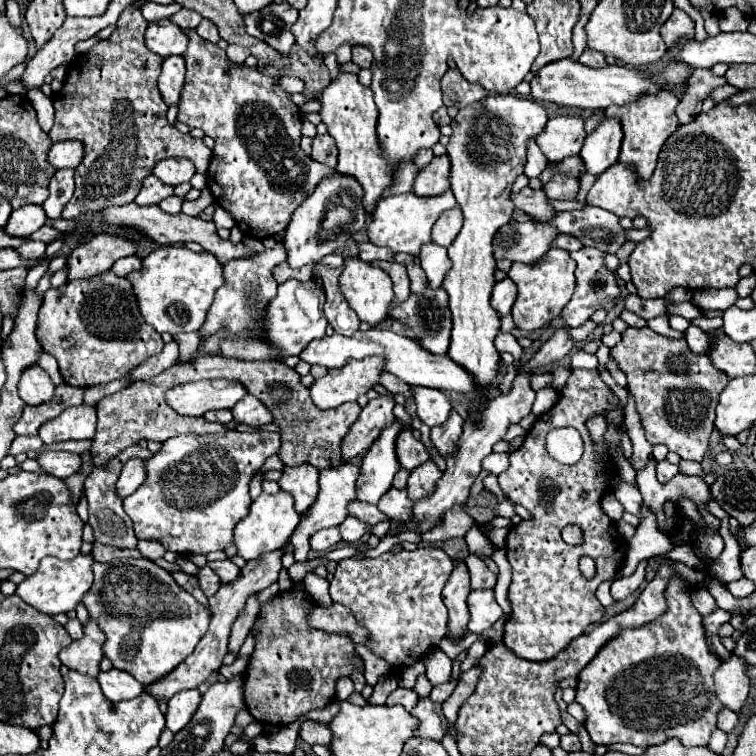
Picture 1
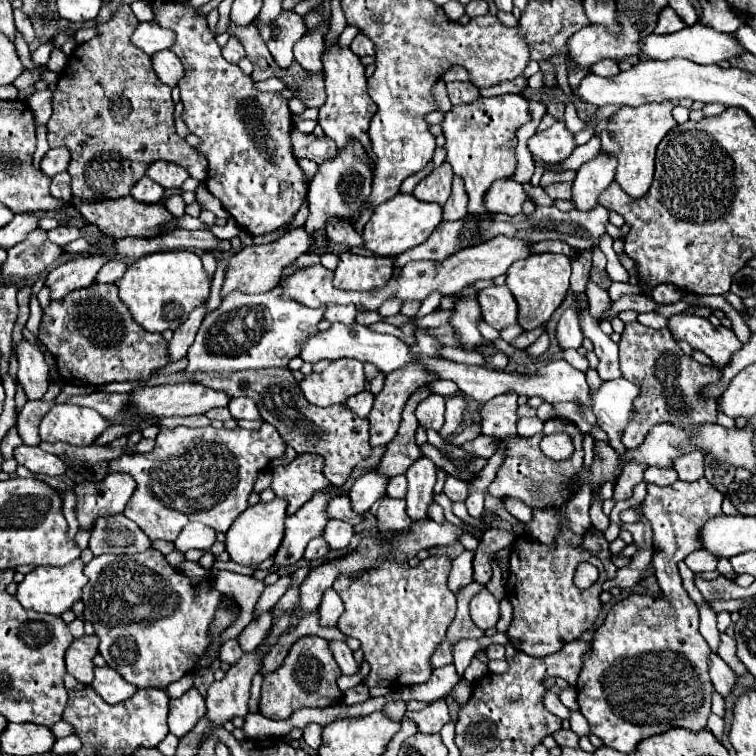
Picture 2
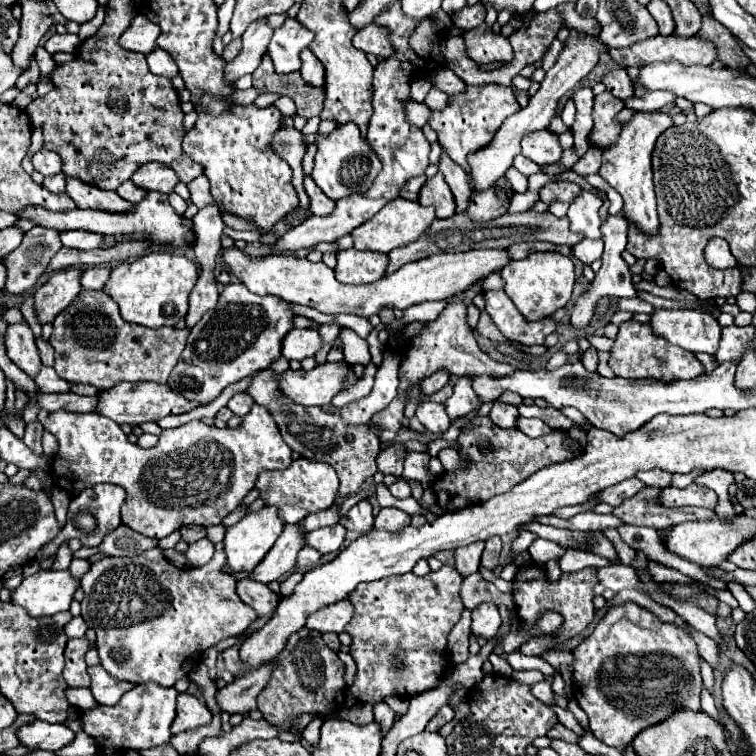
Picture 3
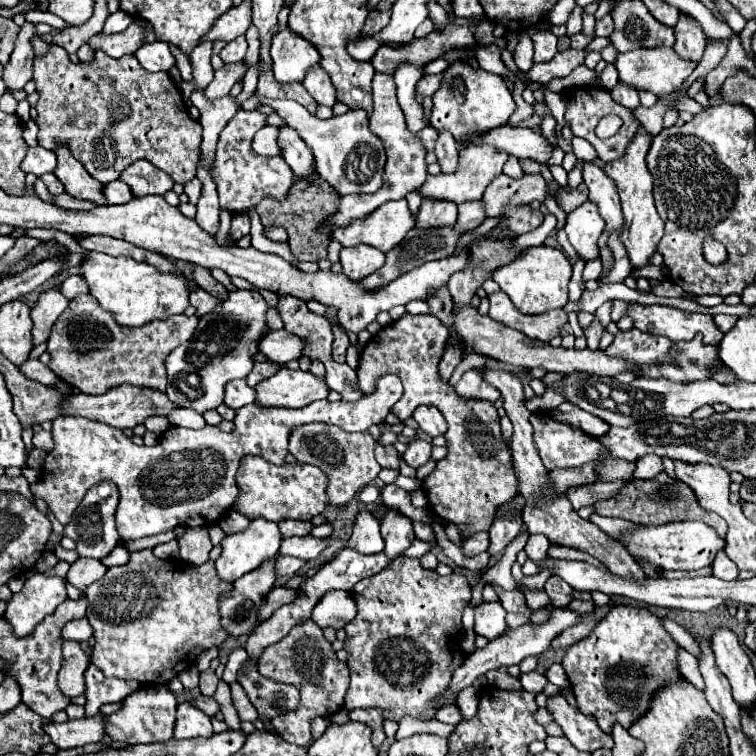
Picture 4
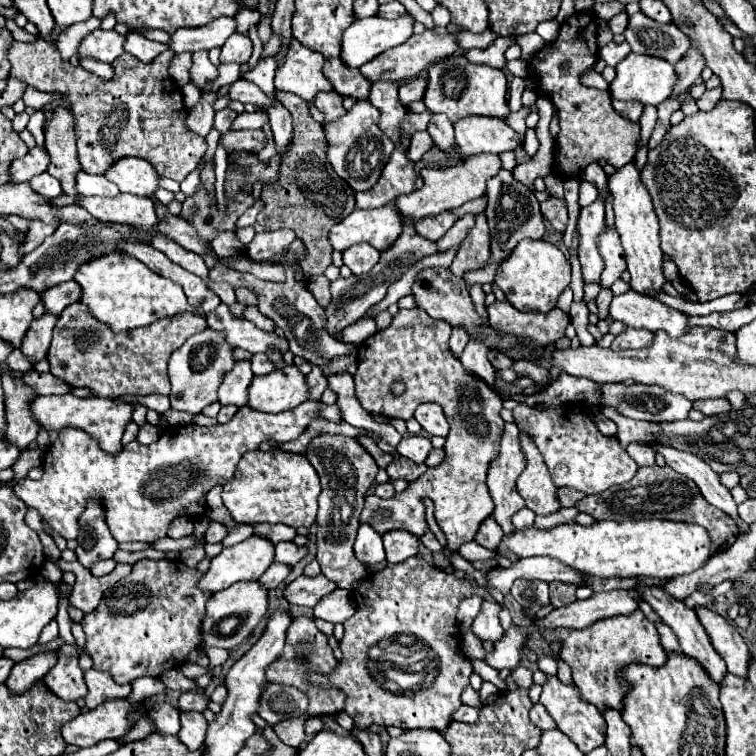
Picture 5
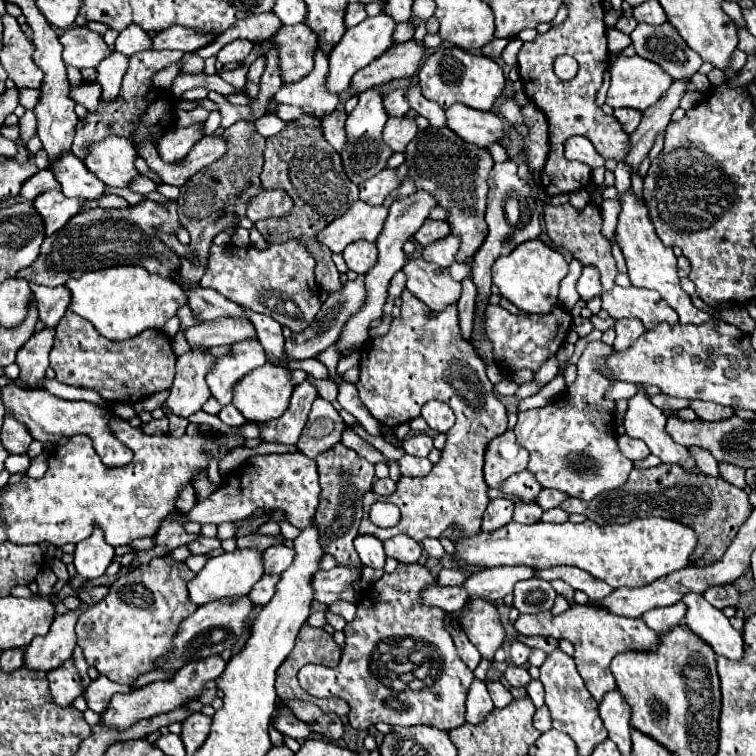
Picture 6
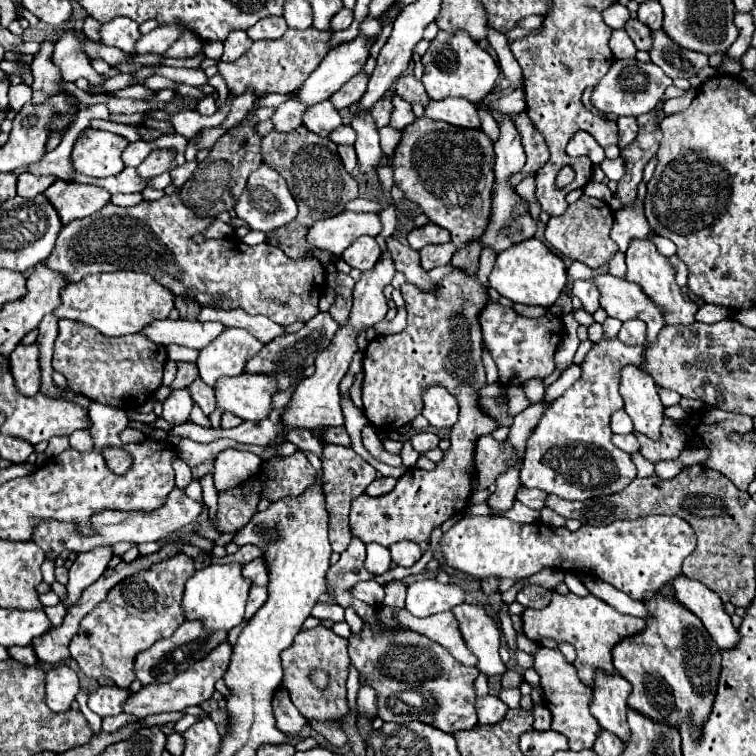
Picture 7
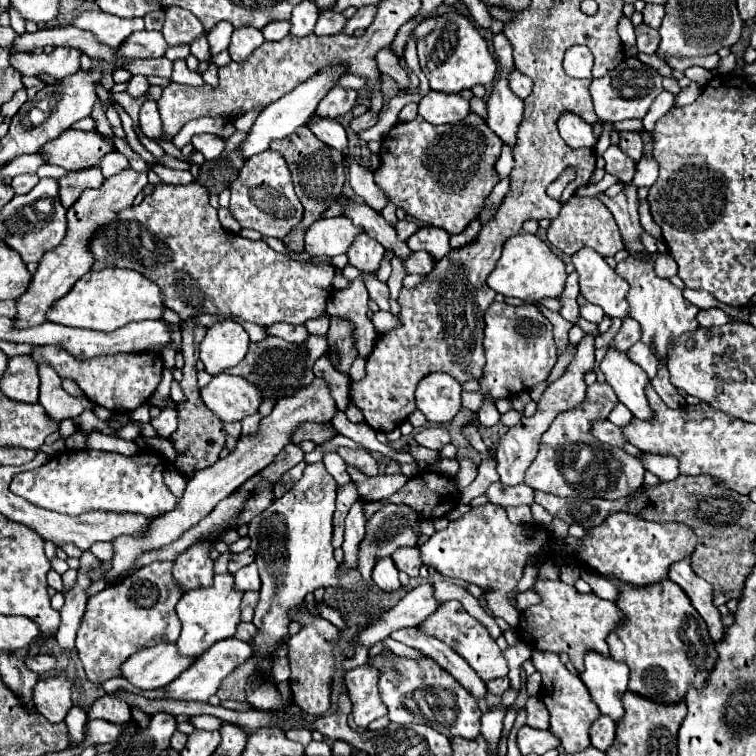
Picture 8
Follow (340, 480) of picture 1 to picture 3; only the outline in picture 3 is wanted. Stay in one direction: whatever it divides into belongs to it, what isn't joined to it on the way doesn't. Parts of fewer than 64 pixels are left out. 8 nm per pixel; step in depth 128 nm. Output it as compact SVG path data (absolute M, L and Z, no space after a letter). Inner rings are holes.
M284 524L280 538L272 546L272 552L268 552L268 556L254 568L250 578L268 584L282 578L286 572L292 572L298 552L304 548L304 540L306 532L300 528L300 524Z

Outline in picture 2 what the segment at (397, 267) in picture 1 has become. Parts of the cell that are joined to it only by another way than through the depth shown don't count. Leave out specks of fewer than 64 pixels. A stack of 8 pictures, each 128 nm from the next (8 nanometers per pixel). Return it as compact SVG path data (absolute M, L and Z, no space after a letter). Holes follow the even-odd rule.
M390 298L390 300L386 300L386 302L378 308L378 312L380 312L382 316L394 316L394 314L400 312L400 308L402 308L402 302L400 302L398 298Z

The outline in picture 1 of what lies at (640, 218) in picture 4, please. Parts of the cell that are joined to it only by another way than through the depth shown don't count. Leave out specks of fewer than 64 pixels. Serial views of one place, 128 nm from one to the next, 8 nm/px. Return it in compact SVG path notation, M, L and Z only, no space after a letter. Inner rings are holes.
M666 90L666 92L658 92L658 94L640 96L634 104L606 108L606 114L618 116L622 120L622 126L624 126L624 140L622 140L618 162L636 166L636 172L642 180L648 180L652 176L660 148L664 146L666 138L678 128L678 118L676 118L676 112L674 112L678 102L680 100L678 100L676 92Z

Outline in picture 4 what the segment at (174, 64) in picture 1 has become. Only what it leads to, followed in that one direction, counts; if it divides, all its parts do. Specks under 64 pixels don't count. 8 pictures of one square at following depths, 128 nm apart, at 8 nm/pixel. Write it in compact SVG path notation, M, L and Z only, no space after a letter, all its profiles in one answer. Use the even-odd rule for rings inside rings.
M164 42L144 44L144 48L140 48L140 52L136 52L136 58L148 72L168 72L176 64L168 44L164 44Z

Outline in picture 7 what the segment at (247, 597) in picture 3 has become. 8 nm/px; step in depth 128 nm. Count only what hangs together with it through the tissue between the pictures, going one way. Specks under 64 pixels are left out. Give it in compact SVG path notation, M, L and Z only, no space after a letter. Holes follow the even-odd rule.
M354 536L348 550L340 556L340 560L334 566L330 566L326 574L326 584L328 584L328 594L336 604L340 604L342 608L354 608L356 614L370 624L370 628L378 630L380 622L376 620L374 608L352 596L352 588L358 582L372 578L372 574L364 568L364 556L366 556L364 542L356 540Z

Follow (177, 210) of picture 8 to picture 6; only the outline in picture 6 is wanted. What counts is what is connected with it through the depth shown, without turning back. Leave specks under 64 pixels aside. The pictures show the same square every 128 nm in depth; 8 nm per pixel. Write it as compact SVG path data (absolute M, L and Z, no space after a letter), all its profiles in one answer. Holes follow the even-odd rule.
M144 200L138 206L132 206L124 212L112 208L92 208L86 212L78 212L68 220L60 232L44 238L40 246L38 258L24 270L18 272L18 278L24 278L42 286L62 286L70 278L78 278L88 270L100 270L116 264L140 264L152 274L170 276L172 270L180 268L180 260L156 240L156 230L164 228L166 232L176 234L180 222L176 214L176 202L158 204L152 200ZM300 240L256 250L254 246L212 246L206 272L202 276L204 288L214 288L228 300L242 304L254 312L268 314L292 332L306 330L320 310L320 286L314 280L314 258Z

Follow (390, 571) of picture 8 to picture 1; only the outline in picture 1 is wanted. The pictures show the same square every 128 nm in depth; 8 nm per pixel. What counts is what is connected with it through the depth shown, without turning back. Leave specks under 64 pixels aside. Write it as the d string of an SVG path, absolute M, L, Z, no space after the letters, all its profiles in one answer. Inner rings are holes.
M394 418L394 422L384 426L380 436L368 448L358 478L358 500L378 504L382 494L392 488L392 478L400 470L396 456L396 438L404 428L406 422Z

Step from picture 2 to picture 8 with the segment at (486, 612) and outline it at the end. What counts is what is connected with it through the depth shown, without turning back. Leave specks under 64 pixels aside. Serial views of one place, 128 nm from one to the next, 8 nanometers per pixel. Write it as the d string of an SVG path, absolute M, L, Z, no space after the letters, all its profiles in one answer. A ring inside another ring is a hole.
M450 600L444 602L428 620L424 620L424 624L418 626L420 632L428 634L428 636L436 636L438 640L444 640L452 650L460 652L460 656L464 656L464 660L468 660L468 664L472 664L472 668L476 670L476 674L488 682L492 678L500 678L508 674L508 664L506 658L502 654L502 650L498 648L496 640L490 638L486 626L482 622L478 622L476 618L472 618L458 600Z

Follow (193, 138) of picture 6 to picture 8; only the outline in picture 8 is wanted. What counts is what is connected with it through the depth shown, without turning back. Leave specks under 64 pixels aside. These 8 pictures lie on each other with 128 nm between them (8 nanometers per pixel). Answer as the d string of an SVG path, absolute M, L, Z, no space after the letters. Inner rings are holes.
M128 168L108 178L102 184L102 188L88 190L84 192L84 196L80 196L80 200L68 210L68 234L62 240L60 248L42 256L42 260L38 262L38 270L32 274L28 290L20 298L16 298L16 318L14 318L16 328L28 328L28 326L38 326L46 322L46 312L50 310L50 306L58 298L66 296L72 290L72 286L92 266L92 254L88 252L88 236L92 236L92 232L100 228L100 224L106 224L108 220L112 220L112 216L116 216L118 210L128 208L136 198L136 194L144 190L146 184L148 184L146 172L136 172Z

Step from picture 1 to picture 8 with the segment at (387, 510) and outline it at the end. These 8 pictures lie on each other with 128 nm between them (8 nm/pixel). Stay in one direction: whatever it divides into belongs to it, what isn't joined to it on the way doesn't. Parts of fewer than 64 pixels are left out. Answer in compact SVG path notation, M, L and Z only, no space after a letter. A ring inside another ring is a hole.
M406 546L398 548L392 554L392 560L400 572L406 572L410 578L418 578L418 572L422 566L422 558L420 558L418 548L406 548Z

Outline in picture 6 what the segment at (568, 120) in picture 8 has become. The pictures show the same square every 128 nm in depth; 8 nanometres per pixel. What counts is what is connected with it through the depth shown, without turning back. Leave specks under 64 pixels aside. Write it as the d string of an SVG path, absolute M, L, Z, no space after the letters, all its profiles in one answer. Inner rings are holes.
M574 136L566 140L566 156L568 160L580 160L588 164L592 170L604 166L604 158L596 152L596 148L592 148L592 142L584 136Z

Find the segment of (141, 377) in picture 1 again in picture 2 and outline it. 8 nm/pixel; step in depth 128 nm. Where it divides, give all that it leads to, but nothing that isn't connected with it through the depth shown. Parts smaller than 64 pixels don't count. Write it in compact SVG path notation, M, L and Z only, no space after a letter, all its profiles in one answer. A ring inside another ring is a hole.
M202 304L200 308L196 308L196 312L192 312L192 316L180 328L174 330L174 336L172 336L172 340L168 342L168 348L166 348L170 360L176 362L176 360L180 360L180 358L186 356L188 348L192 346L192 340L194 340L198 328L202 324L204 312L206 312L206 306Z

